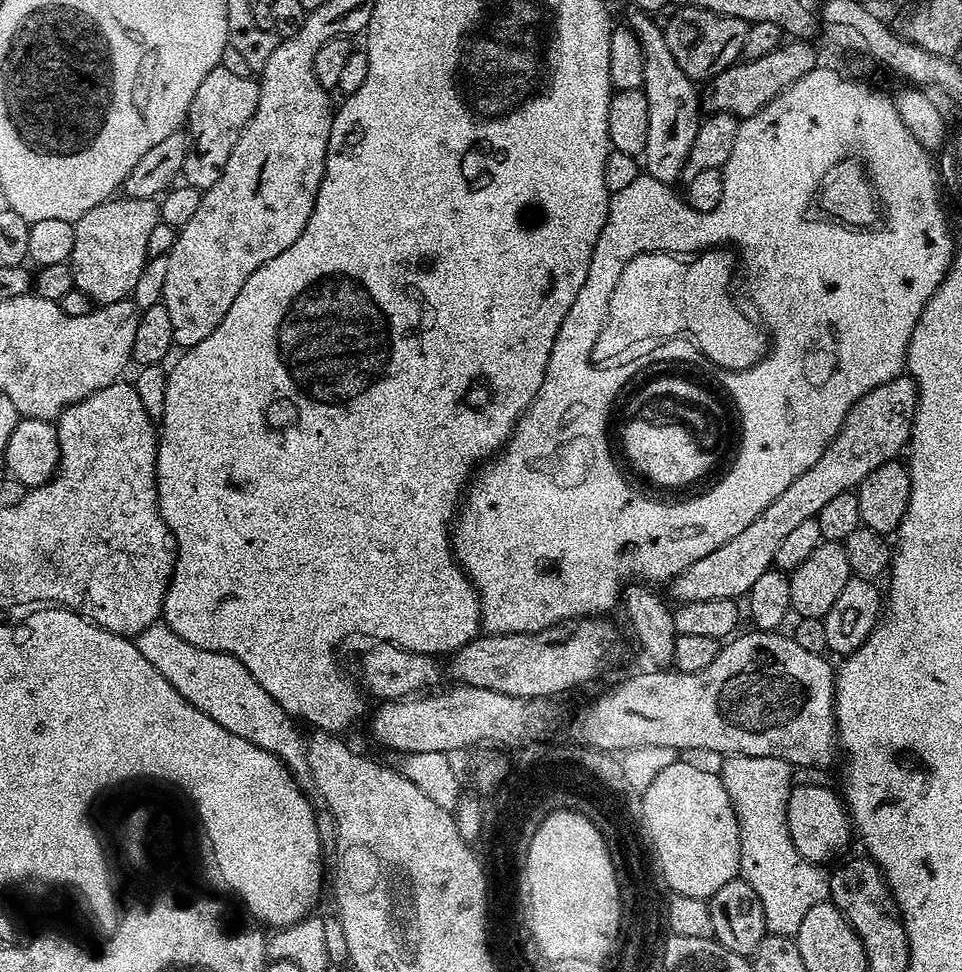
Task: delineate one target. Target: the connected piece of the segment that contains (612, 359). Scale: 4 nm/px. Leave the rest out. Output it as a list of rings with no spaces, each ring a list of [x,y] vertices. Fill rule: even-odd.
[[[644,252],[635,256],[622,270],[618,282],[614,286],[614,294],[610,294],[610,302],[606,310],[606,322],[598,334],[598,342],[594,342],[592,363],[597,368],[628,368],[635,360],[651,357],[655,348],[667,345],[685,331],[684,326],[684,270],[685,261],[679,255],[670,252]]]

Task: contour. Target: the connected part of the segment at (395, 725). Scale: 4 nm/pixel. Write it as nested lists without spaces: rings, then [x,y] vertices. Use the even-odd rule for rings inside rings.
[[[467,686],[453,689],[453,692],[437,691],[435,694],[420,694],[415,698],[381,703],[380,709],[372,716],[373,738],[393,748],[396,754],[435,752],[438,748],[453,748],[477,739],[516,743],[524,737],[534,736],[546,722],[544,708],[525,707],[521,704],[521,697]]]

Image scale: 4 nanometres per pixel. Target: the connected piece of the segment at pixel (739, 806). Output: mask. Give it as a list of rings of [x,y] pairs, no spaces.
[[[730,756],[723,761],[721,772],[719,774],[720,781],[726,786],[726,794],[730,798],[730,802],[736,811],[736,817],[740,823],[740,870],[739,875],[750,886],[754,886],[754,894],[758,894],[758,898],[762,898],[762,910],[766,910],[766,926],[769,933],[773,936],[795,937],[799,926],[802,924],[802,918],[806,917],[814,906],[829,899],[828,895],[828,878],[829,873],[823,872],[825,869],[821,865],[810,862],[806,858],[802,858],[802,854],[798,854],[798,850],[794,846],[794,842],[790,838],[790,830],[788,829],[788,796],[794,787],[794,779],[792,780],[793,765],[787,764],[782,758],[762,758],[761,756]]]

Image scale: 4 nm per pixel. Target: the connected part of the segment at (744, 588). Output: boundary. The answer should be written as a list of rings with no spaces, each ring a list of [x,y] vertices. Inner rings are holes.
[[[901,374],[870,390],[846,414],[838,434],[826,446],[822,458],[806,470],[806,474],[798,474],[742,534],[734,534],[730,542],[718,546],[718,550],[710,550],[706,558],[698,558],[698,562],[690,562],[686,570],[682,570],[670,581],[672,596],[680,604],[690,602],[711,602],[713,598],[726,598],[739,601],[747,597],[748,591],[776,563],[778,548],[783,541],[807,519],[814,519],[830,502],[830,498],[838,498],[838,494],[851,492],[859,488],[860,483],[878,466],[897,459],[909,447],[912,438],[912,419],[916,413],[916,382],[911,376]]]

